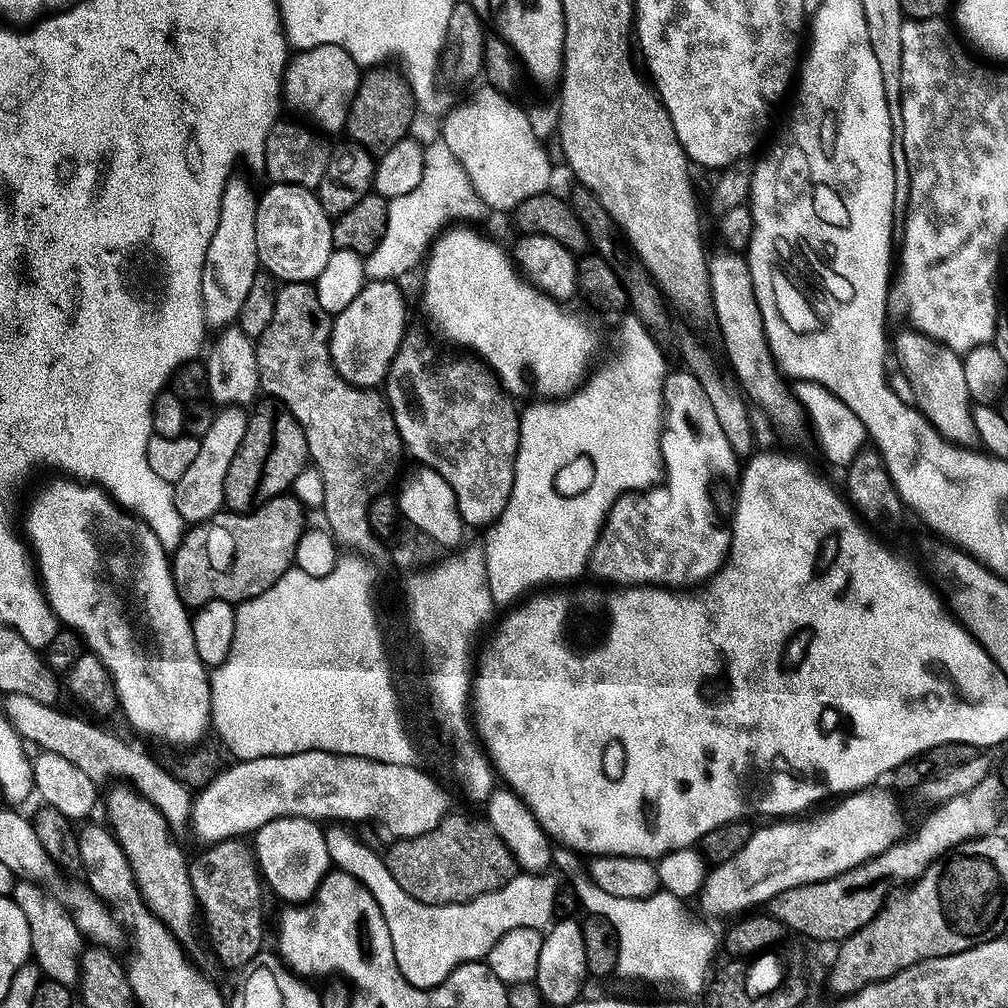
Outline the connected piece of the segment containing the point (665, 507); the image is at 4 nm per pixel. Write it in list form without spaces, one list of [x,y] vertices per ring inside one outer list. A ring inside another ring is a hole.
[[[672,370],[666,379],[660,450],[667,464],[667,475],[669,472],[677,480],[665,483],[664,493],[629,492],[618,497],[612,507],[616,516],[622,514],[622,520],[638,520],[638,538],[650,542],[650,576],[630,576],[628,584],[655,586],[660,590],[695,589],[711,581],[724,567],[732,547],[732,530],[716,509],[712,487],[737,471],[738,458],[730,450],[722,426],[718,426],[706,390],[702,390],[698,378],[687,370]]]

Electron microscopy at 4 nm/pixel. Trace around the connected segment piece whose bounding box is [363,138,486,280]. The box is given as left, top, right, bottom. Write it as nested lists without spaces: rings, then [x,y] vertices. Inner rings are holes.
[[[436,138],[436,141],[428,142],[424,147],[421,181],[408,194],[388,201],[382,240],[363,259],[365,277],[371,280],[401,279],[400,276],[423,261],[430,243],[443,227],[455,222],[476,222],[472,220],[480,219],[483,214],[486,214],[484,204],[461,164],[450,155],[444,140]]]

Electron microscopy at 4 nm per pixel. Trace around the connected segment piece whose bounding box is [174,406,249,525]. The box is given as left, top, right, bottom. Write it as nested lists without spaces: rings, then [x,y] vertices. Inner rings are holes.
[[[224,406],[216,412],[214,422],[210,422],[210,430],[199,437],[200,445],[194,462],[186,469],[186,474],[178,478],[174,486],[178,514],[189,525],[209,520],[225,507],[224,489],[229,487],[228,471],[234,458],[240,452],[242,442],[249,435],[249,413],[240,406]]]

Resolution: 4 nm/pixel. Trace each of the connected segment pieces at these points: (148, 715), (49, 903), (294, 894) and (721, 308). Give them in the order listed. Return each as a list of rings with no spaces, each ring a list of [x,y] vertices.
[[[61,480],[52,486],[40,491],[30,506],[28,514],[28,536],[37,567],[38,579],[44,597],[48,599],[48,605],[52,607],[52,613],[57,621],[65,629],[71,629],[81,637],[87,651],[92,652],[106,666],[106,670],[112,676],[116,687],[116,699],[119,711],[124,711],[124,716],[144,736],[157,736],[160,740],[173,740],[176,744],[196,744],[204,736],[204,731],[209,731],[212,719],[212,685],[210,683],[209,669],[217,668],[228,657],[228,651],[234,638],[234,622],[236,610],[230,602],[215,600],[206,602],[202,607],[195,609],[196,616],[191,620],[189,609],[180,601],[180,595],[176,589],[176,583],[172,577],[172,565],[169,553],[158,542],[158,538],[152,530],[143,524],[136,516],[125,512],[103,489],[87,486],[72,480]]]
[[[36,882],[20,883],[15,885],[12,896],[22,914],[26,914],[34,962],[39,965],[41,973],[47,979],[57,980],[69,986],[75,985],[78,980],[78,961],[86,944],[85,937],[80,935],[68,909],[51,895],[47,888]]]
[[[301,816],[274,818],[274,822],[266,822],[266,826],[256,831],[254,840],[256,864],[267,887],[271,891],[273,888],[282,899],[288,900],[284,902],[292,906],[311,901],[333,867],[330,850],[326,850],[324,828],[317,821]]]
[[[731,250],[724,251],[725,253],[722,256],[712,256],[708,261],[708,274],[710,276],[710,290],[712,291],[712,316],[714,317],[714,321],[716,320],[716,324],[720,327],[720,340],[724,343],[724,352],[728,355],[728,364],[727,367],[730,369],[733,376],[736,377],[736,383],[740,385],[741,389],[746,393],[747,399],[751,401],[753,405],[756,404],[761,408],[762,411],[768,415],[768,420],[773,424],[774,427],[777,428],[778,431],[781,432],[782,435],[785,436],[788,440],[800,440],[804,436],[804,426],[806,430],[806,415],[805,415],[805,407],[801,404],[801,401],[796,401],[796,396],[794,393],[788,389],[789,381],[785,379],[785,377],[781,374],[780,370],[776,366],[776,360],[772,357],[772,351],[768,346],[768,339],[766,338],[766,334],[764,333],[764,327],[762,326],[762,314],[758,310],[758,302],[756,301],[756,295],[754,294],[754,282],[752,281],[752,275],[750,274],[750,270],[748,269],[748,261],[745,259],[743,255],[737,254]]]

